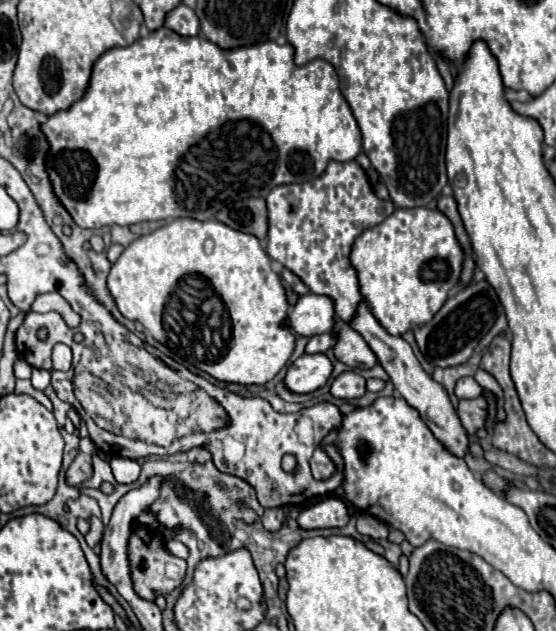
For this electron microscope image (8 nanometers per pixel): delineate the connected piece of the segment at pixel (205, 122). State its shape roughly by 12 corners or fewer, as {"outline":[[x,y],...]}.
{"outline":[[158,28],[40,122],[80,228],[362,152],[326,60]]}

